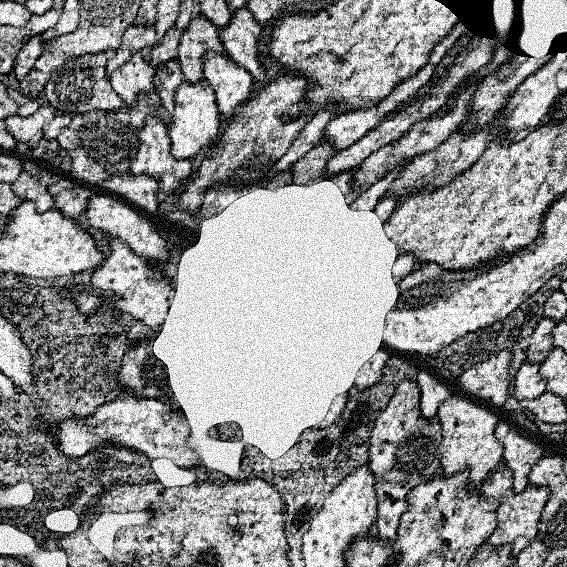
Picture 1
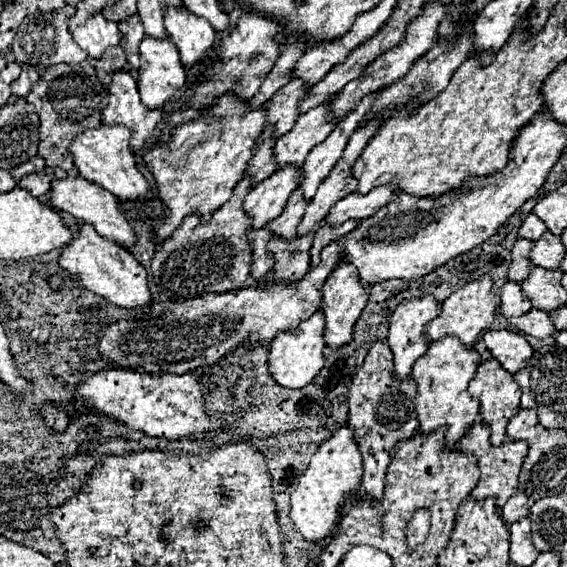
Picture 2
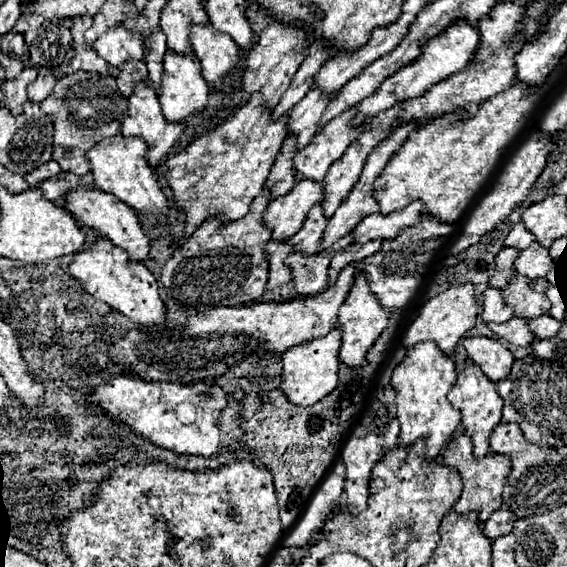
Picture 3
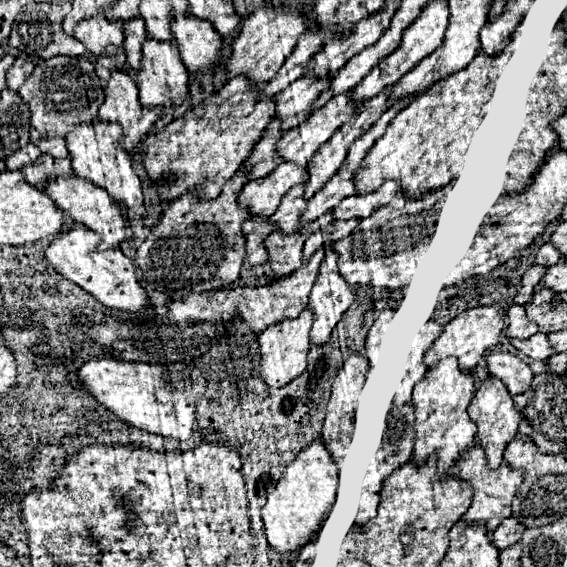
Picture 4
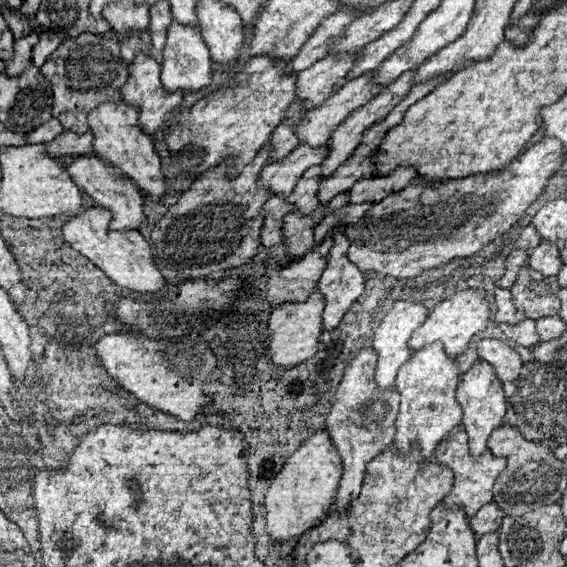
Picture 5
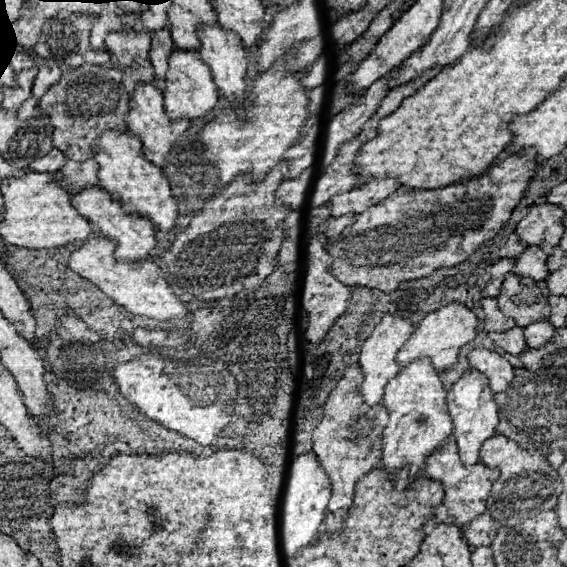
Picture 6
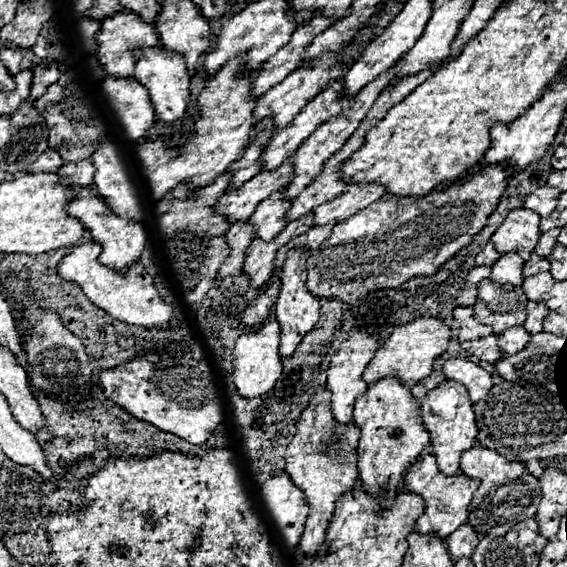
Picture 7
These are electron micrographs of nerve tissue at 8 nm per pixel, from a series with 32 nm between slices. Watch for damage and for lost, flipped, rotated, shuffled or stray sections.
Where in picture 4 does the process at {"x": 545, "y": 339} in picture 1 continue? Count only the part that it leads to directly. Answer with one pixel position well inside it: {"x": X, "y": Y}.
{"x": 534, "y": 275}

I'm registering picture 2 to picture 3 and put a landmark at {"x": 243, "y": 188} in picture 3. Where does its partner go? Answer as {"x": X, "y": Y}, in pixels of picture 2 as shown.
{"x": 226, "y": 173}

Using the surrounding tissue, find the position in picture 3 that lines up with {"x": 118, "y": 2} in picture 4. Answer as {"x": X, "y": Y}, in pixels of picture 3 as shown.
{"x": 139, "y": 19}

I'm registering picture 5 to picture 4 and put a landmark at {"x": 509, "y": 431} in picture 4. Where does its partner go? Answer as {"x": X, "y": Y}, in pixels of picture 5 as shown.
{"x": 496, "y": 417}

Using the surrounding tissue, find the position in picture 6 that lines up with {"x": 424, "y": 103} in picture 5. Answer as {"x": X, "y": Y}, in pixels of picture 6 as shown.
{"x": 395, "y": 116}

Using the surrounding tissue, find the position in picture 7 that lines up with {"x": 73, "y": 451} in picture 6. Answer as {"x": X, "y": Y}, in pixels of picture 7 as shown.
{"x": 63, "y": 456}

